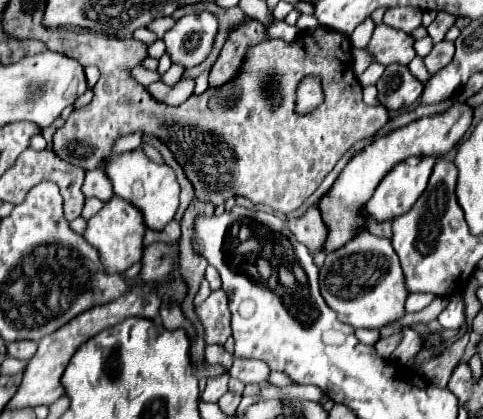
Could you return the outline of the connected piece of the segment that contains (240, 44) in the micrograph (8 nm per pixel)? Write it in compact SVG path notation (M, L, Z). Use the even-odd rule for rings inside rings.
M248 19L242 27L230 33L218 61L210 69L210 75L208 75L210 87L222 87L224 83L230 83L240 73L240 67L248 49L266 39L268 39L266 29L256 19Z

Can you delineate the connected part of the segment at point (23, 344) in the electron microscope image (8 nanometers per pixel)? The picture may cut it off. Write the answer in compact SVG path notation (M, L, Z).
M14 341L14 343L8 343L8 355L16 357L16 359L24 359L24 361L32 359L36 349L38 349L36 341Z

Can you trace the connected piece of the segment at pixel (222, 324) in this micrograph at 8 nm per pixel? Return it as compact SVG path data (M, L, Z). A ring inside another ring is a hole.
M212 291L210 297L194 307L202 327L204 327L204 343L206 345L224 345L230 337L230 315L228 301L224 299L224 291Z

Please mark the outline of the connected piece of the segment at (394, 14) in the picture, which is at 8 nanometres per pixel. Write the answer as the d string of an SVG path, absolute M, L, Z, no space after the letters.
M394 7L392 11L384 13L384 23L388 23L392 29L412 33L422 25L422 11L416 11L412 7Z

